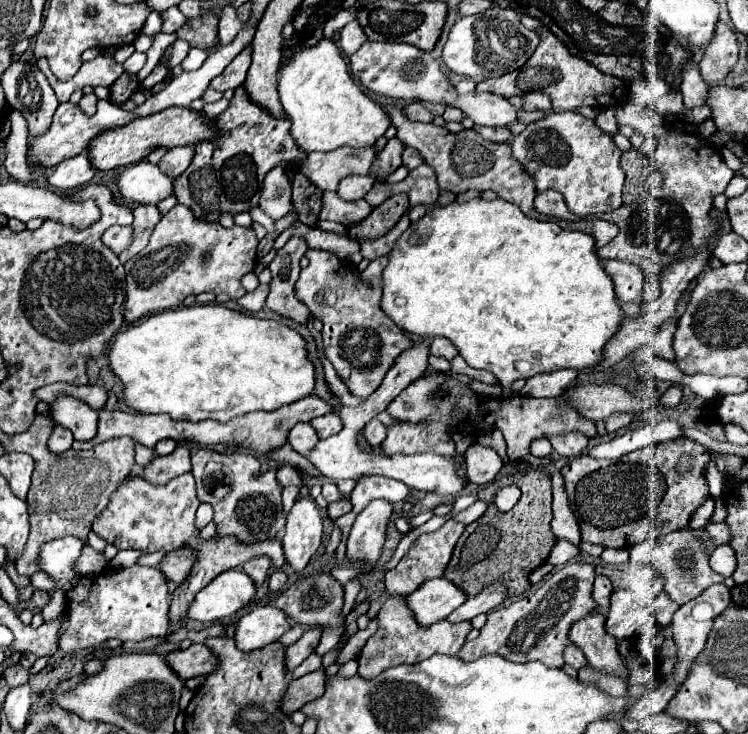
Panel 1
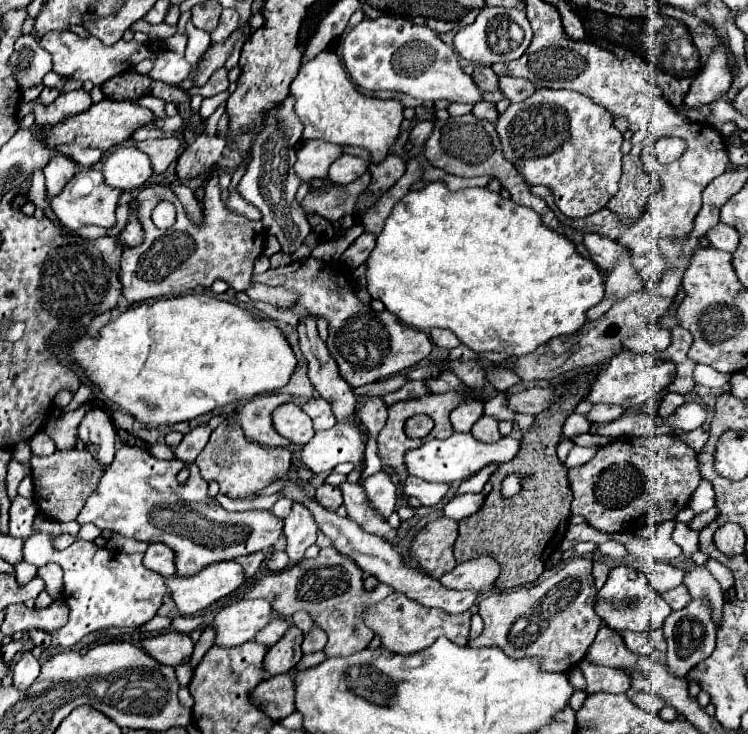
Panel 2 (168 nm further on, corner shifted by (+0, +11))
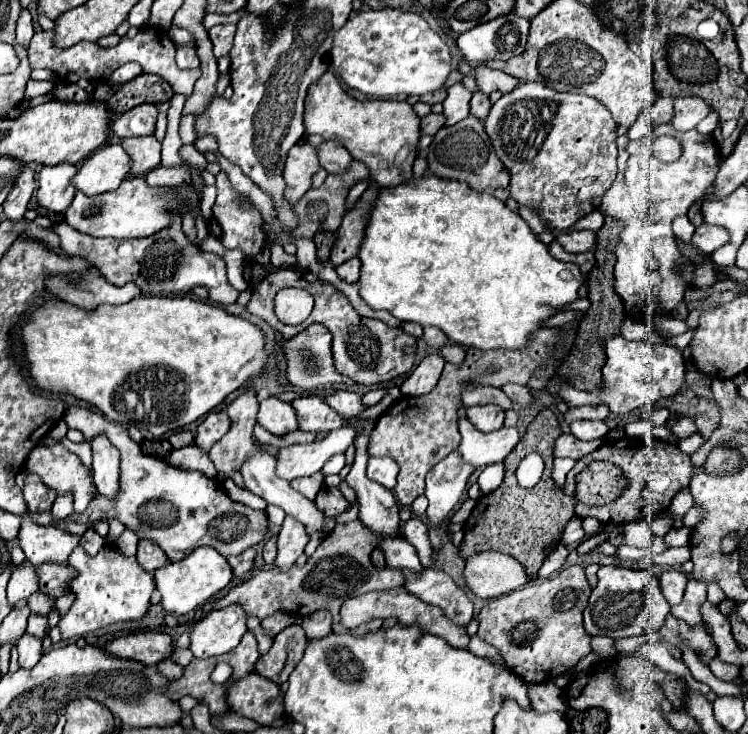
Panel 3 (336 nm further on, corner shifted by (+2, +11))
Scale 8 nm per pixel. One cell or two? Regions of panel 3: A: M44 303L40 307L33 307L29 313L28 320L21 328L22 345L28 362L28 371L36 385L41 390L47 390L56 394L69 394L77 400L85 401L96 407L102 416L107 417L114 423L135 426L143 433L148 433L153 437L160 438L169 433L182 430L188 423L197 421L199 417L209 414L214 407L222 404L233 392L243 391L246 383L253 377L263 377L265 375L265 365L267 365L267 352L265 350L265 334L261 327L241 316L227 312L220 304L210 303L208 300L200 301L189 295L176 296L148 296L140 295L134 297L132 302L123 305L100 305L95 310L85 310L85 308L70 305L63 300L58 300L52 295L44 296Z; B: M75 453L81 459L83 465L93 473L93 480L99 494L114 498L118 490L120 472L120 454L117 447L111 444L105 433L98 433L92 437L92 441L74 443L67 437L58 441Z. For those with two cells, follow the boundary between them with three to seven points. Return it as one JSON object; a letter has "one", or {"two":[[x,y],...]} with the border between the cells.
{"A":"one","B":{"two":[[90,442],[92,457],[92,471]]}}

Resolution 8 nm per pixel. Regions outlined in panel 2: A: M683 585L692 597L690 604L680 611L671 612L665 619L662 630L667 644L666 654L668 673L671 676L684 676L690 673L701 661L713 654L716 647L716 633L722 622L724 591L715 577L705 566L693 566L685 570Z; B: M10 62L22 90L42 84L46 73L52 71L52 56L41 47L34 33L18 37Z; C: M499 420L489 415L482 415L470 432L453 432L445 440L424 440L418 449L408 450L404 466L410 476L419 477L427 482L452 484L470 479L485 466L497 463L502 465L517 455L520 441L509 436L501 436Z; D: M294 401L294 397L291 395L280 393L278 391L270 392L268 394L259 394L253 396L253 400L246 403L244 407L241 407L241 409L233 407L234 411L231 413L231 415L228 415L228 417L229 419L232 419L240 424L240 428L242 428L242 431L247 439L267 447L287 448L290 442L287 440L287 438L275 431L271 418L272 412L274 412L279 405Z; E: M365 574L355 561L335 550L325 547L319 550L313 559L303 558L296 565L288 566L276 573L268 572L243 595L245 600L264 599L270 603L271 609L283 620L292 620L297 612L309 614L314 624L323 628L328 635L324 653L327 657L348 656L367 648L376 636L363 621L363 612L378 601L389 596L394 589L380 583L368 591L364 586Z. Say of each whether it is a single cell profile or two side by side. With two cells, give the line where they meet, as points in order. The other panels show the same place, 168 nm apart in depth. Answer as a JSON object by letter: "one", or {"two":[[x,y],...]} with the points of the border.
{"A":{"two":[[692,599],[703,597],[709,603],[710,618],[717,626]]},"B":"one","C":{"two":[[470,431],[473,436],[484,442],[491,442],[502,436]]},"D":"one","E":"one"}

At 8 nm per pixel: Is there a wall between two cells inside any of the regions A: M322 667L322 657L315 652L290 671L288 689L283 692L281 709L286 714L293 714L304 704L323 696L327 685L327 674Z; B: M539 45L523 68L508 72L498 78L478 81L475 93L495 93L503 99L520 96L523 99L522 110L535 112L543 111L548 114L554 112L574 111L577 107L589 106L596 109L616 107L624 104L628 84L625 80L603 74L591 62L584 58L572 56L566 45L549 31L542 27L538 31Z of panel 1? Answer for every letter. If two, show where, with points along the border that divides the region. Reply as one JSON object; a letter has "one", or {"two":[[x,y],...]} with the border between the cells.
{"A":{"two":[[321,667],[305,673],[290,681]]},"B":{"two":[[521,96],[528,91],[543,92],[550,98],[552,110]]}}

